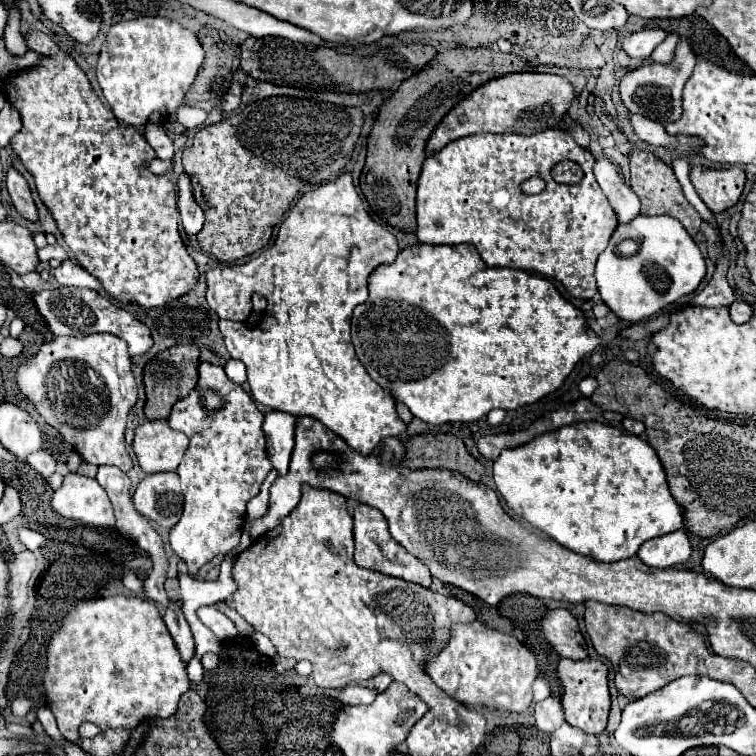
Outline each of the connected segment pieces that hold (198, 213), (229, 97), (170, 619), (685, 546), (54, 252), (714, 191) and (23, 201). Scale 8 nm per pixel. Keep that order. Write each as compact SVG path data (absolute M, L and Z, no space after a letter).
M185 173L179 175L179 181L177 181L177 191L179 191L179 213L181 213L181 221L183 221L183 227L189 235L195 235L201 227L203 227L203 221L205 221L205 215L203 215L203 209L197 205L197 201L193 199L193 193L191 193L191 181Z
M233 85L233 87L229 89L229 93L223 97L221 109L223 109L225 113L231 113L233 109L239 107L239 101L241 101L241 87L239 87L239 85Z
M171 601L171 607L167 609L165 613L165 625L179 649L179 655L183 659L183 663L187 665L195 653L195 641L193 641L193 635L191 635L191 629L185 621L183 611L181 611L181 605L177 601Z
M685 529L645 541L637 553L637 557L645 565L657 567L657 569L683 565L689 559L689 555L691 555L691 543L687 539Z
M55 243L55 245L45 245L43 249L39 249L39 259L41 261L49 261L49 259L59 259L59 261L65 261L67 259L67 251Z
M693 167L691 183L697 195L703 199L703 203L713 213L721 213L739 201L745 187L745 171L739 167L731 169Z
M7 169L5 173L5 187L11 195L11 201L15 205L15 209L25 217L25 219L31 219L35 221L37 219L37 209L35 209L35 203L31 199L31 191L29 191L29 185L25 181L25 177L15 169Z

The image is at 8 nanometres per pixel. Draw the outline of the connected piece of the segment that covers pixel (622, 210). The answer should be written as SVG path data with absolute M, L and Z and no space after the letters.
M597 159L595 177L603 189L619 223L628 223L640 214L640 200L633 189L619 177L615 165L607 159Z

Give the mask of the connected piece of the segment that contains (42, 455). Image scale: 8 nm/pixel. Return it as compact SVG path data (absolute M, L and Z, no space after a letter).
M43 449L41 451L37 451L37 453L31 453L29 455L29 459L27 459L27 463L41 475L41 477L51 477L53 473L55 473L55 459L49 455L49 453L45 453Z

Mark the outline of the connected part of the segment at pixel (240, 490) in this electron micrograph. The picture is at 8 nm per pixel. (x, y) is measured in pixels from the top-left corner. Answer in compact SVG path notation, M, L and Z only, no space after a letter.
M201 363L199 365L199 383L189 393L185 399L181 399L171 415L169 415L169 425L175 427L177 431L183 431L189 437L189 449L183 455L181 465L177 467L177 473L181 477L181 487L183 487L183 515L181 521L171 529L169 543L171 549L187 561L187 567L191 573L199 571L205 563L209 563L217 555L225 555L233 547L239 545L241 541L241 529L245 525L245 505L251 497L259 493L261 483L273 469L271 461L267 459L265 453L265 433L261 429L263 425L263 413L257 409L253 399L243 391L241 385L233 383L223 367L211 365L211 363Z

